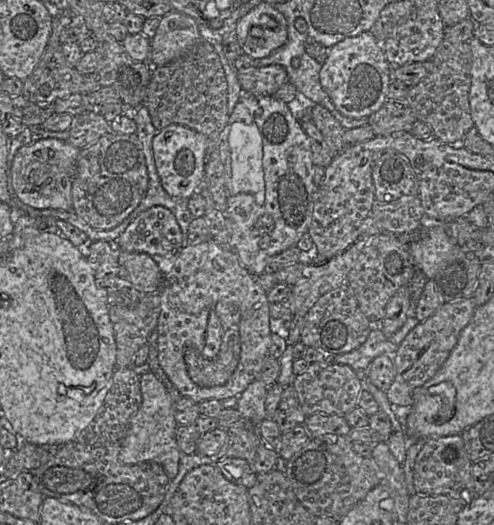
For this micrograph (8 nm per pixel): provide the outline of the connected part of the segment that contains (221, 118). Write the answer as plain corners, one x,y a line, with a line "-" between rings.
200,40
181,57
159,67
151,65
151,80
143,100
157,131
170,124
187,126
207,139
205,162
220,147
220,133
228,121
227,80
214,47

